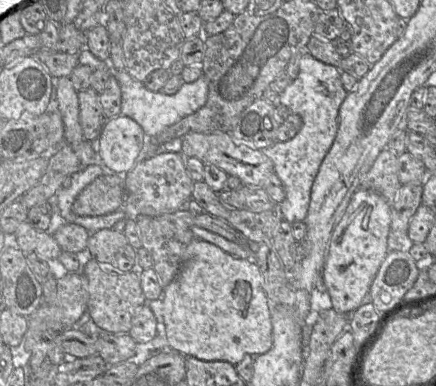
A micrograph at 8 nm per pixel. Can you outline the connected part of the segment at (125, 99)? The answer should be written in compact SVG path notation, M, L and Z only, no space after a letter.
M86 47L78 53L78 64L87 65L93 70L109 68L110 74L118 81L122 102L121 114L136 121L143 129L147 138L155 138L163 130L189 116L203 107L208 98L208 85L204 75L191 83L182 83L180 89L173 95L152 92L145 88L143 82L132 78L126 71L118 71L110 66L109 61L96 58Z

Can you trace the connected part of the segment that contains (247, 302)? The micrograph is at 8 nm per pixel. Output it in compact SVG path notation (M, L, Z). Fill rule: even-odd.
M194 238L183 254L178 274L164 288L162 300L167 344L184 356L237 365L245 355L260 356L272 348L273 326L269 301L260 268L252 259L237 258L210 242Z

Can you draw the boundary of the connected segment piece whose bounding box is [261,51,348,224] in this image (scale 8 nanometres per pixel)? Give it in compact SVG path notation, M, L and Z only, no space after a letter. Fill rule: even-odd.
M304 51L297 77L278 95L281 104L301 117L302 127L292 139L277 141L261 150L273 162L274 172L283 184L286 196L280 203L280 209L283 218L291 224L305 220L313 182L337 134L339 108L348 94L340 72L337 67L323 63Z

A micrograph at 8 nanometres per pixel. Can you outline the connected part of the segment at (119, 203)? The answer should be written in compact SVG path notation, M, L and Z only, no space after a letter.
M101 175L87 185L72 205L77 216L101 216L121 209L125 203L124 175Z

